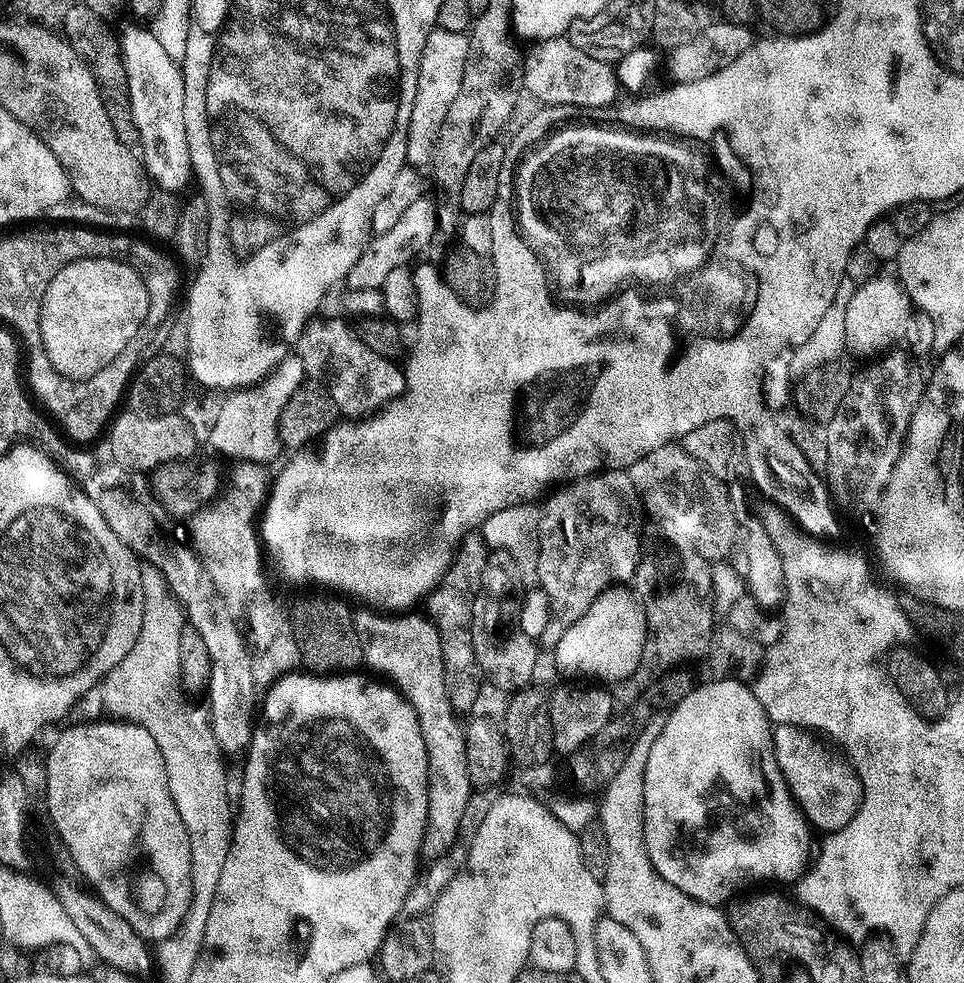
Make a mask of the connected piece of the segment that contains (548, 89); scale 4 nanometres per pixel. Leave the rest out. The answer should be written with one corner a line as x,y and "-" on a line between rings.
566,36
539,40
529,48
522,60
522,86
526,92
529,91
540,100
541,105
608,108
617,101
616,96
620,94
619,80
609,61
586,54

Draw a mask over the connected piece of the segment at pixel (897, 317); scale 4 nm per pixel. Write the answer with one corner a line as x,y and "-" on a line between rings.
877,274
864,284
859,285
846,306
846,342
845,349
856,356
876,358
895,349
906,334
906,322
914,311
912,299
906,294
903,284
895,275

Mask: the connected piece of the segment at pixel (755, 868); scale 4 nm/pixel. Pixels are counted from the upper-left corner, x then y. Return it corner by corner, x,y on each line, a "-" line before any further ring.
712,678
709,684
693,687
690,694
686,694
686,698
682,698
682,702
677,704
675,708
671,709
666,715
666,726
662,726
662,734
658,734
658,738
654,738
654,746
650,746
650,758
646,758
646,774
644,775
644,845
646,846
646,854
650,858
650,862
654,866
654,870
659,874
663,880
670,882
670,886
674,886
678,890
682,890
682,894
686,894
690,898
694,898
703,904
714,904
717,906
723,905
723,900
731,901
739,888
744,888
747,884
756,884
759,880
789,880
795,882
804,875
806,869
810,864
810,852
808,856
808,832
810,832
809,825
806,823
804,813
793,803
793,798
788,790
787,782
780,773
779,766
775,762
774,746
772,745
773,725
770,723
764,707
758,702
753,689
747,683
741,682
735,678

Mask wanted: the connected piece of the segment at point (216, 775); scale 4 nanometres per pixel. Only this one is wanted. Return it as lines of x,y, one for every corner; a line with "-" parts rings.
149,567
142,571
142,586
144,587
144,609
142,610
142,630
138,634
138,638
134,642
134,646
130,650
130,654
126,654
126,658
122,658
122,662
118,662
118,666
114,666
114,670
110,670
110,674
105,676
102,685
105,692
104,711
109,717
115,718
125,724
137,724
142,726
142,730
146,730
154,738
154,742
158,742
158,750
162,750
162,762
166,766
166,782
170,790
170,798
174,798
174,806
178,806
178,814
182,814
182,822
186,826
186,834
190,834
190,858
192,859
192,869
190,870
190,878
192,879
192,893
190,894
190,904
200,904
200,908
210,908
214,906
214,894
218,890
218,878
222,878
222,866
226,866
226,854
230,854
230,846
232,845
232,830
234,827
234,808
230,803
228,794
228,772
224,768
225,761
222,759
222,753
216,747
216,740
211,734
206,734
200,729
200,724
196,721
196,716
192,712
188,712
188,704
184,701
186,695
185,689
182,687
180,678
180,667
182,666
182,658
180,657
180,630
185,627
186,617
180,607
180,601
176,599
173,589
170,587
169,581
164,579
163,573
156,567

